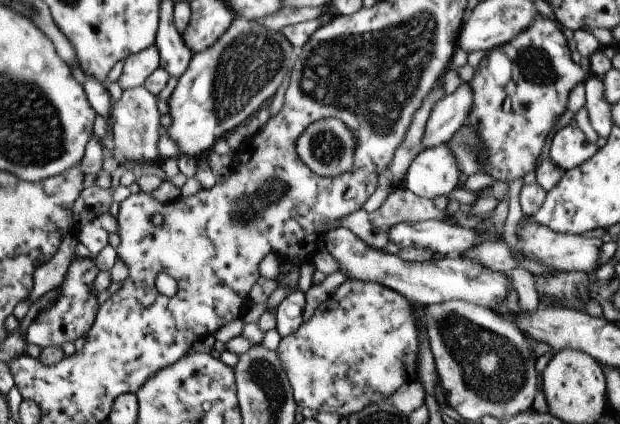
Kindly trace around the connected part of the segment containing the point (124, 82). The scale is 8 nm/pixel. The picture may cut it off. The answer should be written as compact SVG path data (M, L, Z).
M150 44L148 48L124 58L122 73L116 80L116 84L120 86L122 91L141 86L150 72L153 72L156 68L159 68L158 52L156 46Z

